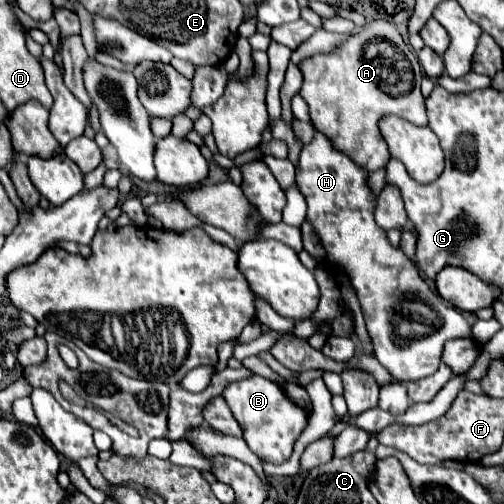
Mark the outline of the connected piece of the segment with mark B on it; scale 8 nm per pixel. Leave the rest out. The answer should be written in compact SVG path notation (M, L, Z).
M250 375L242 381L230 383L230 387L226 387L222 397L226 399L232 415L236 417L238 425L242 427L244 441L262 461L280 465L290 459L292 447L294 447L298 435L308 425L308 415L306 415L306 411L296 407L296 403L290 403L290 399L286 399L286 395L282 395L282 389L276 383L272 383L260 375Z

